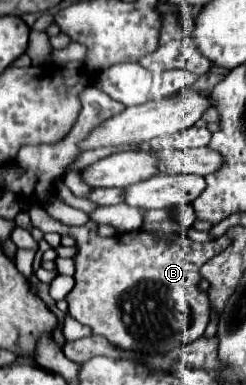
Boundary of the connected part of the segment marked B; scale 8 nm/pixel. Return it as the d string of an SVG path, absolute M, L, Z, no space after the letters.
M30 207L28 215L32 225L42 233L52 229L76 239L78 253L72 257L76 285L66 301L70 305L70 317L92 327L96 335L106 337L120 349L162 355L204 335L210 301L200 289L200 267L206 259L222 253L230 245L230 237L222 235L210 243L196 243L182 233L162 231L132 231L102 237L94 221L82 227L70 227L52 219L42 207Z

